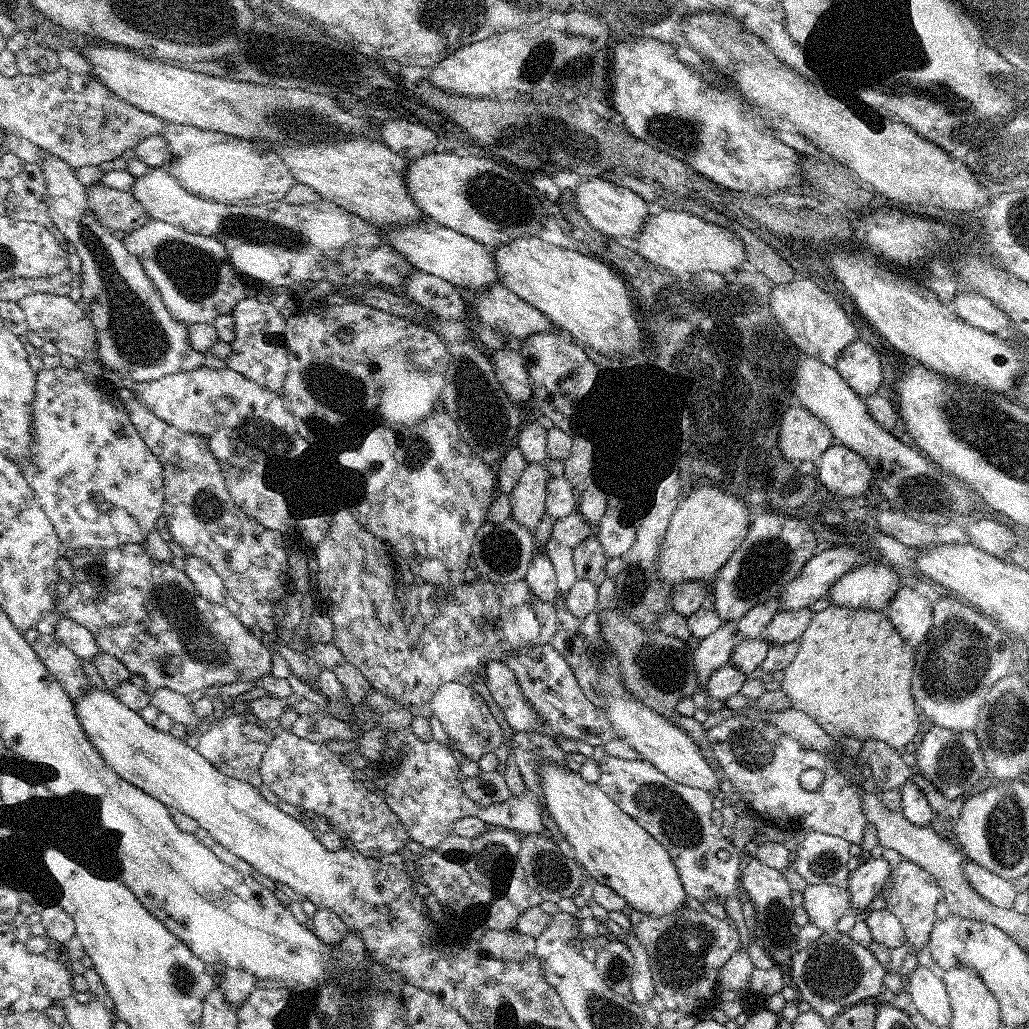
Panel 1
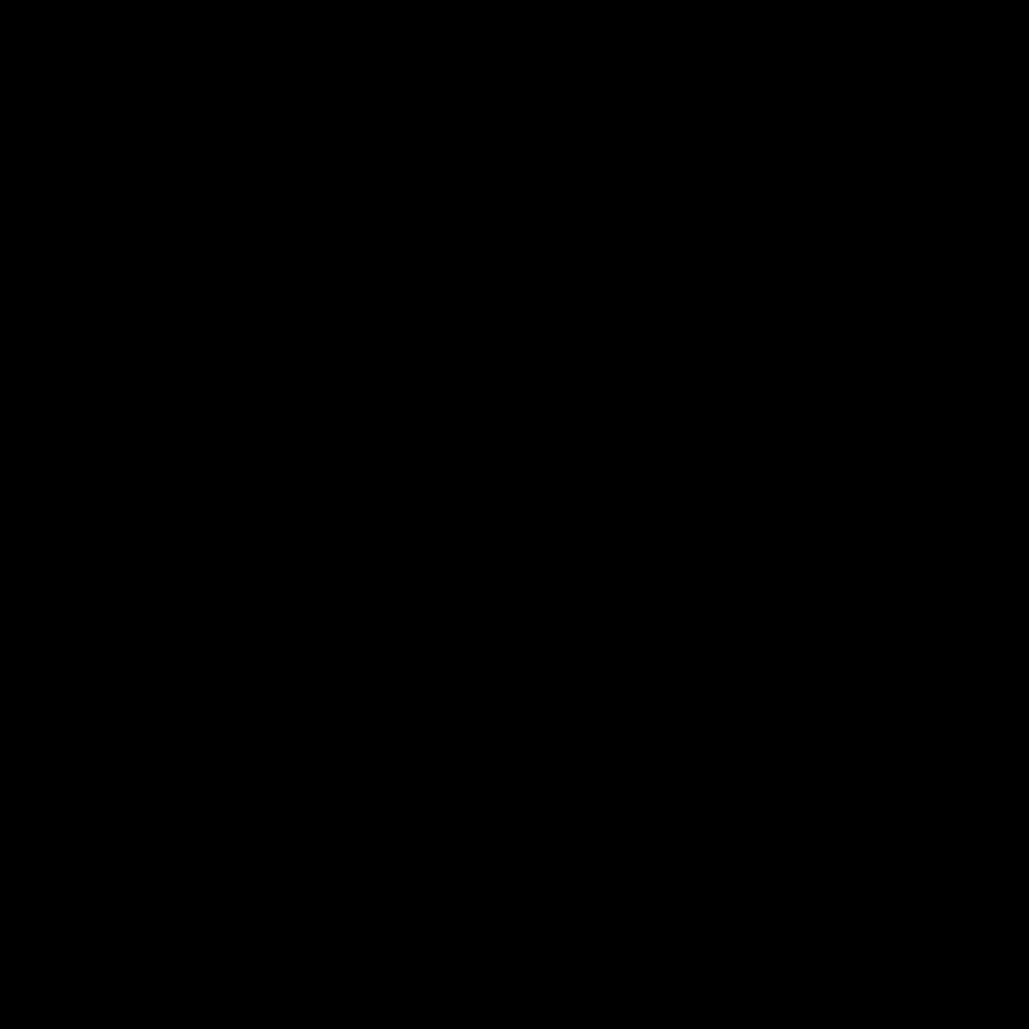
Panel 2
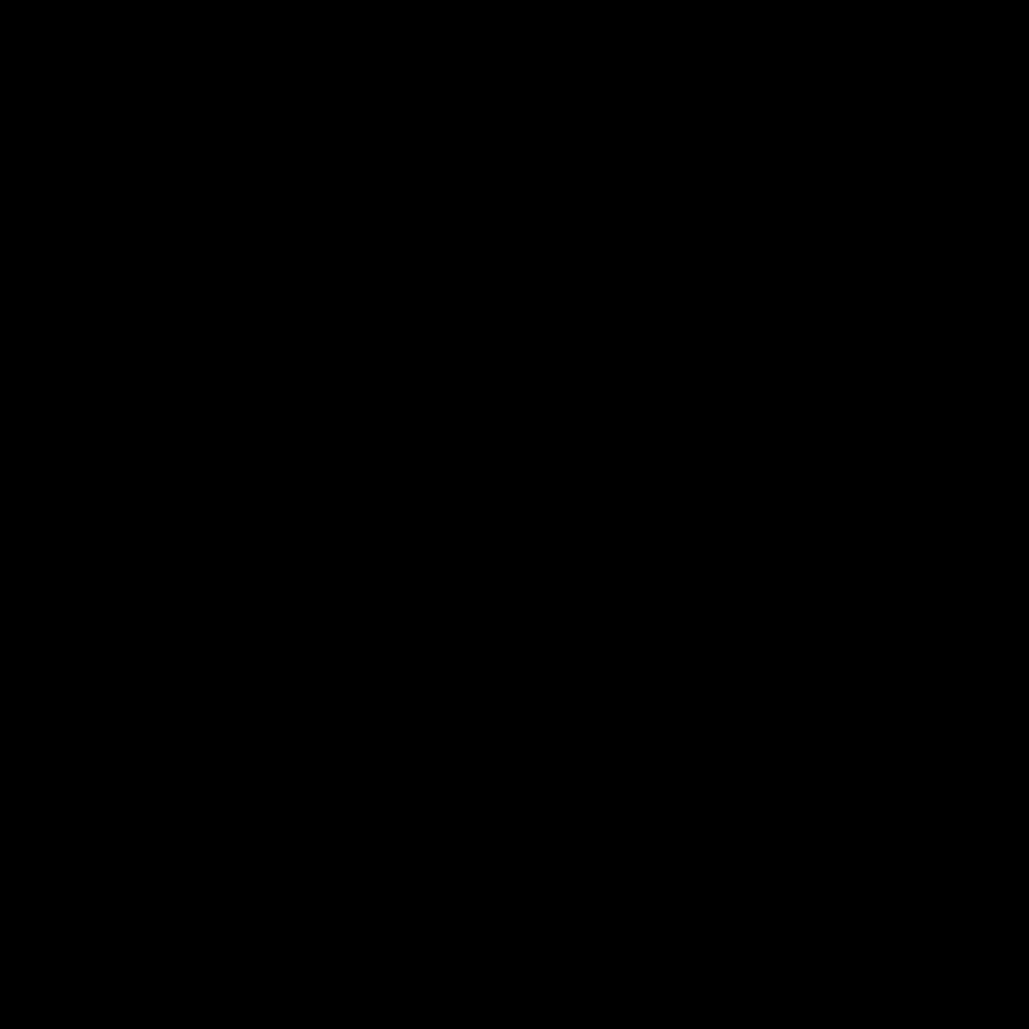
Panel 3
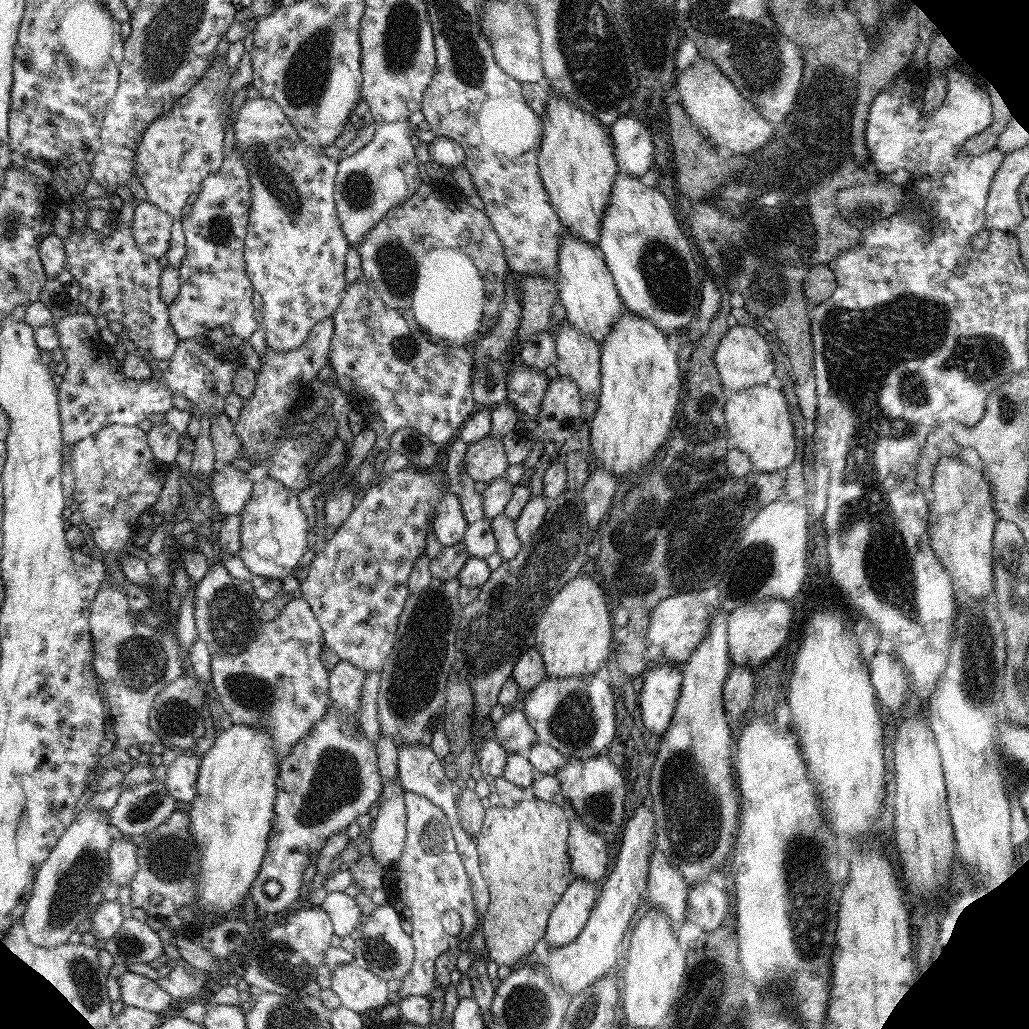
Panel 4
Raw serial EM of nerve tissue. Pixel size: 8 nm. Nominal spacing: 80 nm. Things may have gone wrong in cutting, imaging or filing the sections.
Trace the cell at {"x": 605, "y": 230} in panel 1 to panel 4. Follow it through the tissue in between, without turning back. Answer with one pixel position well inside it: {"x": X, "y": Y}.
{"x": 742, "y": 359}

